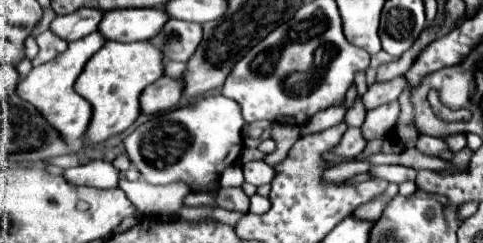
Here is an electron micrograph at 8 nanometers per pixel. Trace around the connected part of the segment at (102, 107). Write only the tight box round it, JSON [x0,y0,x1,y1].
[75,42,163,150]

